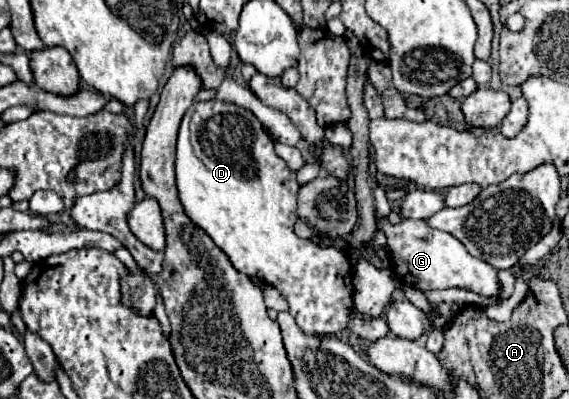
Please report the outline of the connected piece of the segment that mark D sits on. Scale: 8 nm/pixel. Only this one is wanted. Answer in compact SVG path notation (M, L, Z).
M221 100L195 102L185 112L179 126L175 172L179 198L185 206L187 216L213 238L213 242L229 256L231 264L239 272L251 278L261 278L281 292L281 296L289 304L289 314L297 320L303 334L329 336L349 326L355 292L349 272L349 260L341 250L335 250L335 246L321 248L311 240L295 236L293 226L297 220L299 190L295 172L283 158L275 154L271 136L267 136L265 128L259 124L253 112L247 112L245 108L239 108L235 104L223 104Z

